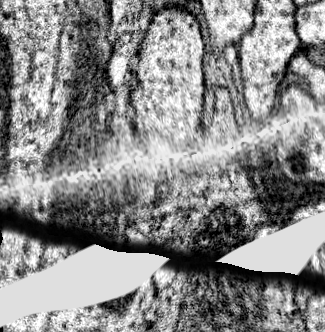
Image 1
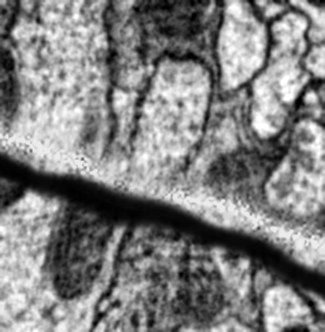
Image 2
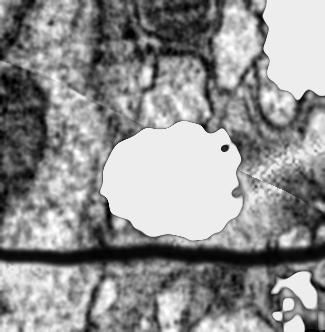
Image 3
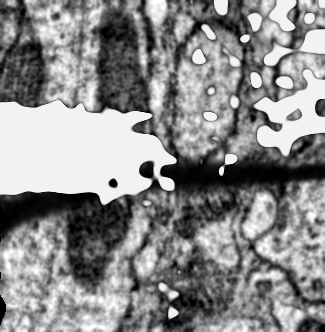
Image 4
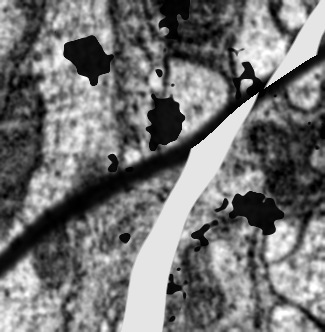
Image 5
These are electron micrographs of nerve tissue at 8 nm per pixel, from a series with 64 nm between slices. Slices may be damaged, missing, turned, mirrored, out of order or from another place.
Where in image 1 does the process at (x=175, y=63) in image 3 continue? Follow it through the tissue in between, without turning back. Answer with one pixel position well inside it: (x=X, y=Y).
(x=171, y=69)

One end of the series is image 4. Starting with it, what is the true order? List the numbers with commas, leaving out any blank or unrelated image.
4, 1, 2, 5, 3

